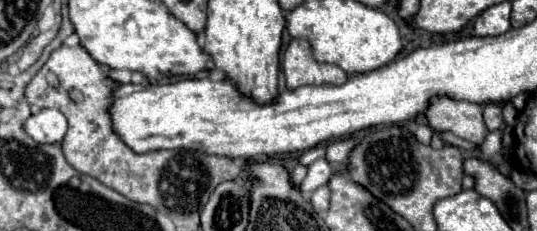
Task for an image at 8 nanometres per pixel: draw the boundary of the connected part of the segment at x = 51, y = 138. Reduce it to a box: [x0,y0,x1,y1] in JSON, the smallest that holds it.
[24,108,68,144]

